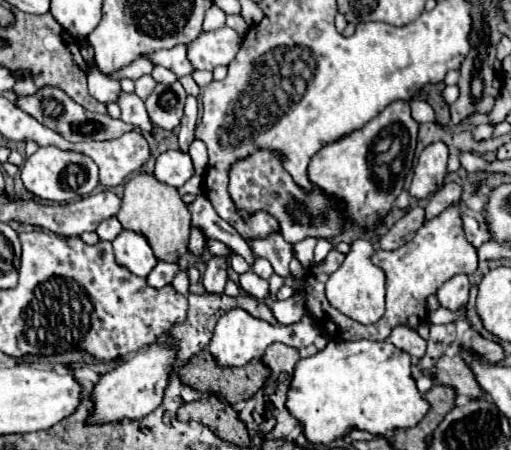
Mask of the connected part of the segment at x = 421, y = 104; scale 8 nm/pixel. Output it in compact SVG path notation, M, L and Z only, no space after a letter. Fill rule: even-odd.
M411 101L411 115L419 123L437 123L435 111L427 101Z

